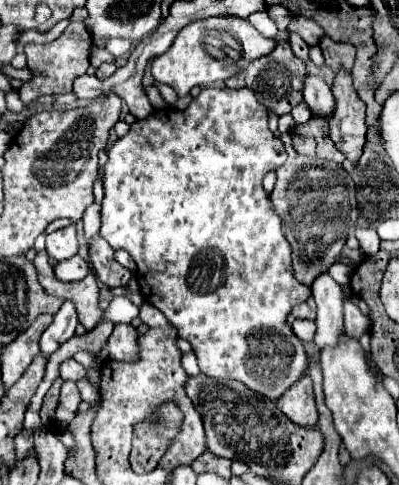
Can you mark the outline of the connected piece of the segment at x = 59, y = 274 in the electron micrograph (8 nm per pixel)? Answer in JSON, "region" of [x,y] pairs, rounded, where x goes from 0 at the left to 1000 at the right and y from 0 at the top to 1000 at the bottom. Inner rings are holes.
{"region":[[[188,526],[178,534],[148,538],[133,559],[138,559],[138,571],[148,579],[158,579],[158,584],[188,584],[188,579],[203,579],[203,575],[218,571],[218,542],[198,526]]]}

